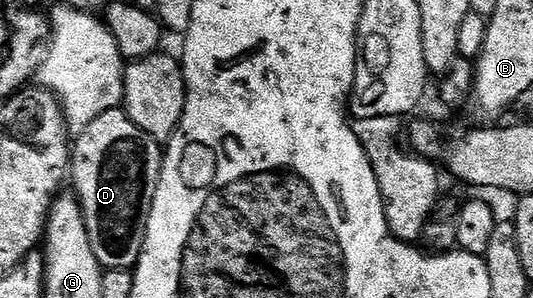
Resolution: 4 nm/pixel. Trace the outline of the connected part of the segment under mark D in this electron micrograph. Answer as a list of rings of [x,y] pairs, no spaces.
[[[118,107],[99,115],[76,138],[71,149],[71,177],[77,180],[76,196],[85,212],[87,235],[91,239],[91,251],[99,259],[102,270],[128,269],[136,266],[137,260],[145,251],[147,223],[155,199],[155,191],[161,178],[162,146],[154,137],[147,135]]]

